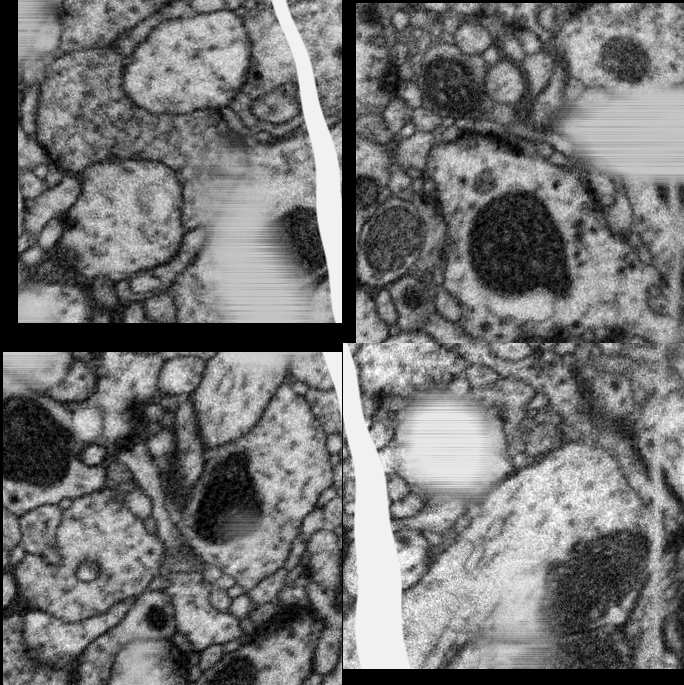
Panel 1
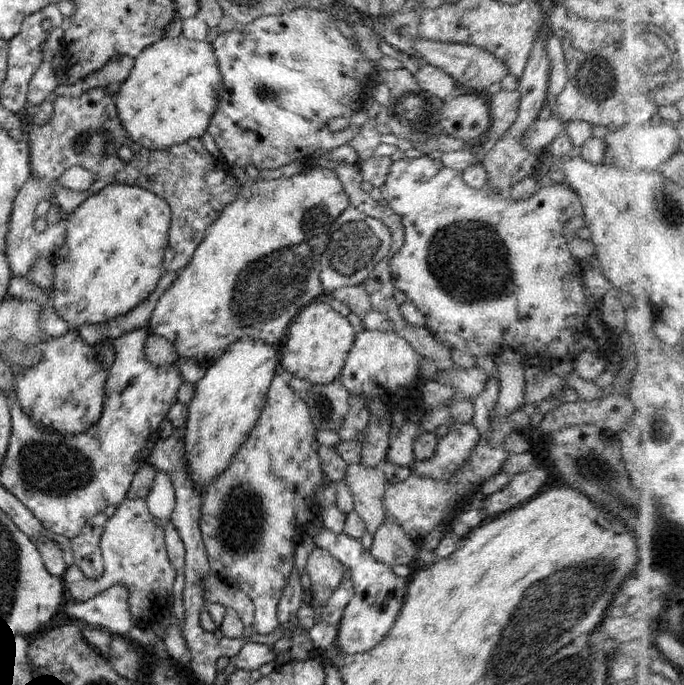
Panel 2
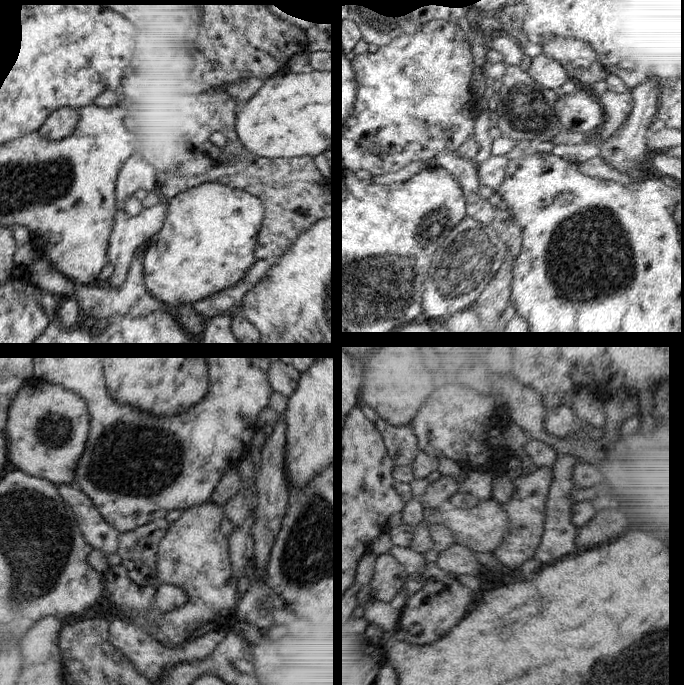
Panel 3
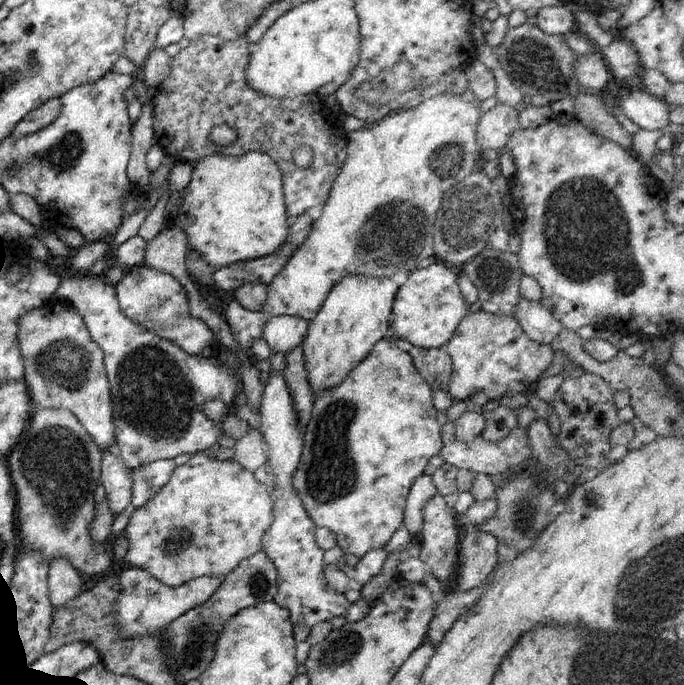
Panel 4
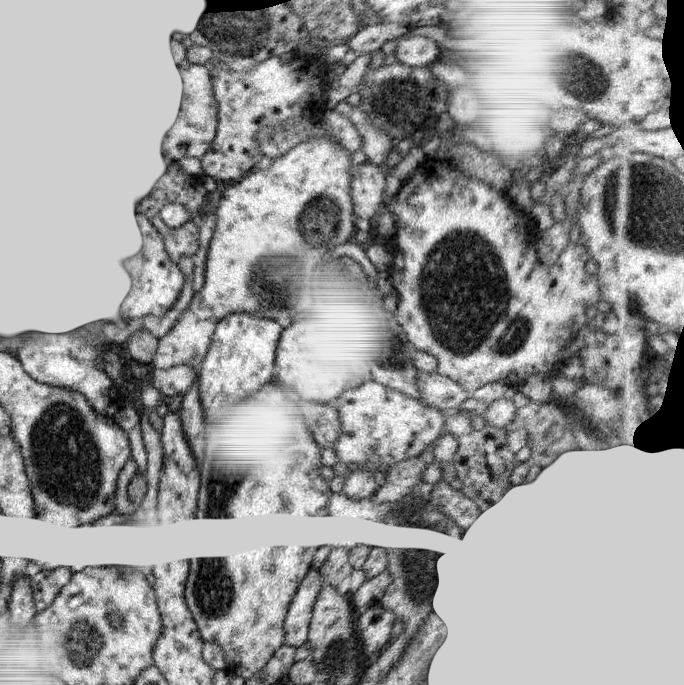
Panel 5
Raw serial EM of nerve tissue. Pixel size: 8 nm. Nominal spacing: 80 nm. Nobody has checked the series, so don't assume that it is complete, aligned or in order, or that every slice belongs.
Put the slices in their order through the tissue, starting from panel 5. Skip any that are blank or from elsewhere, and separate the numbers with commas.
5, 4, 1, 3, 2

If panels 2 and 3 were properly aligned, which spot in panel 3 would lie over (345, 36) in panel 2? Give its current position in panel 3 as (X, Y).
(466, 33)

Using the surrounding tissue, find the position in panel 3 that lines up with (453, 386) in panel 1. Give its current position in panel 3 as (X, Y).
(512, 462)

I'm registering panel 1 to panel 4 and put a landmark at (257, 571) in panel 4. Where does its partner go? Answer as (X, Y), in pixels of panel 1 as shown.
(149, 607)

